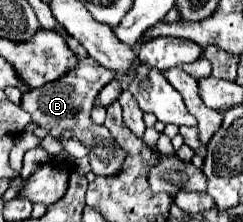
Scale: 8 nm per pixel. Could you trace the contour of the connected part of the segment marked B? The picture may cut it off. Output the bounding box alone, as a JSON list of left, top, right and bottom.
[21,56,127,176]

